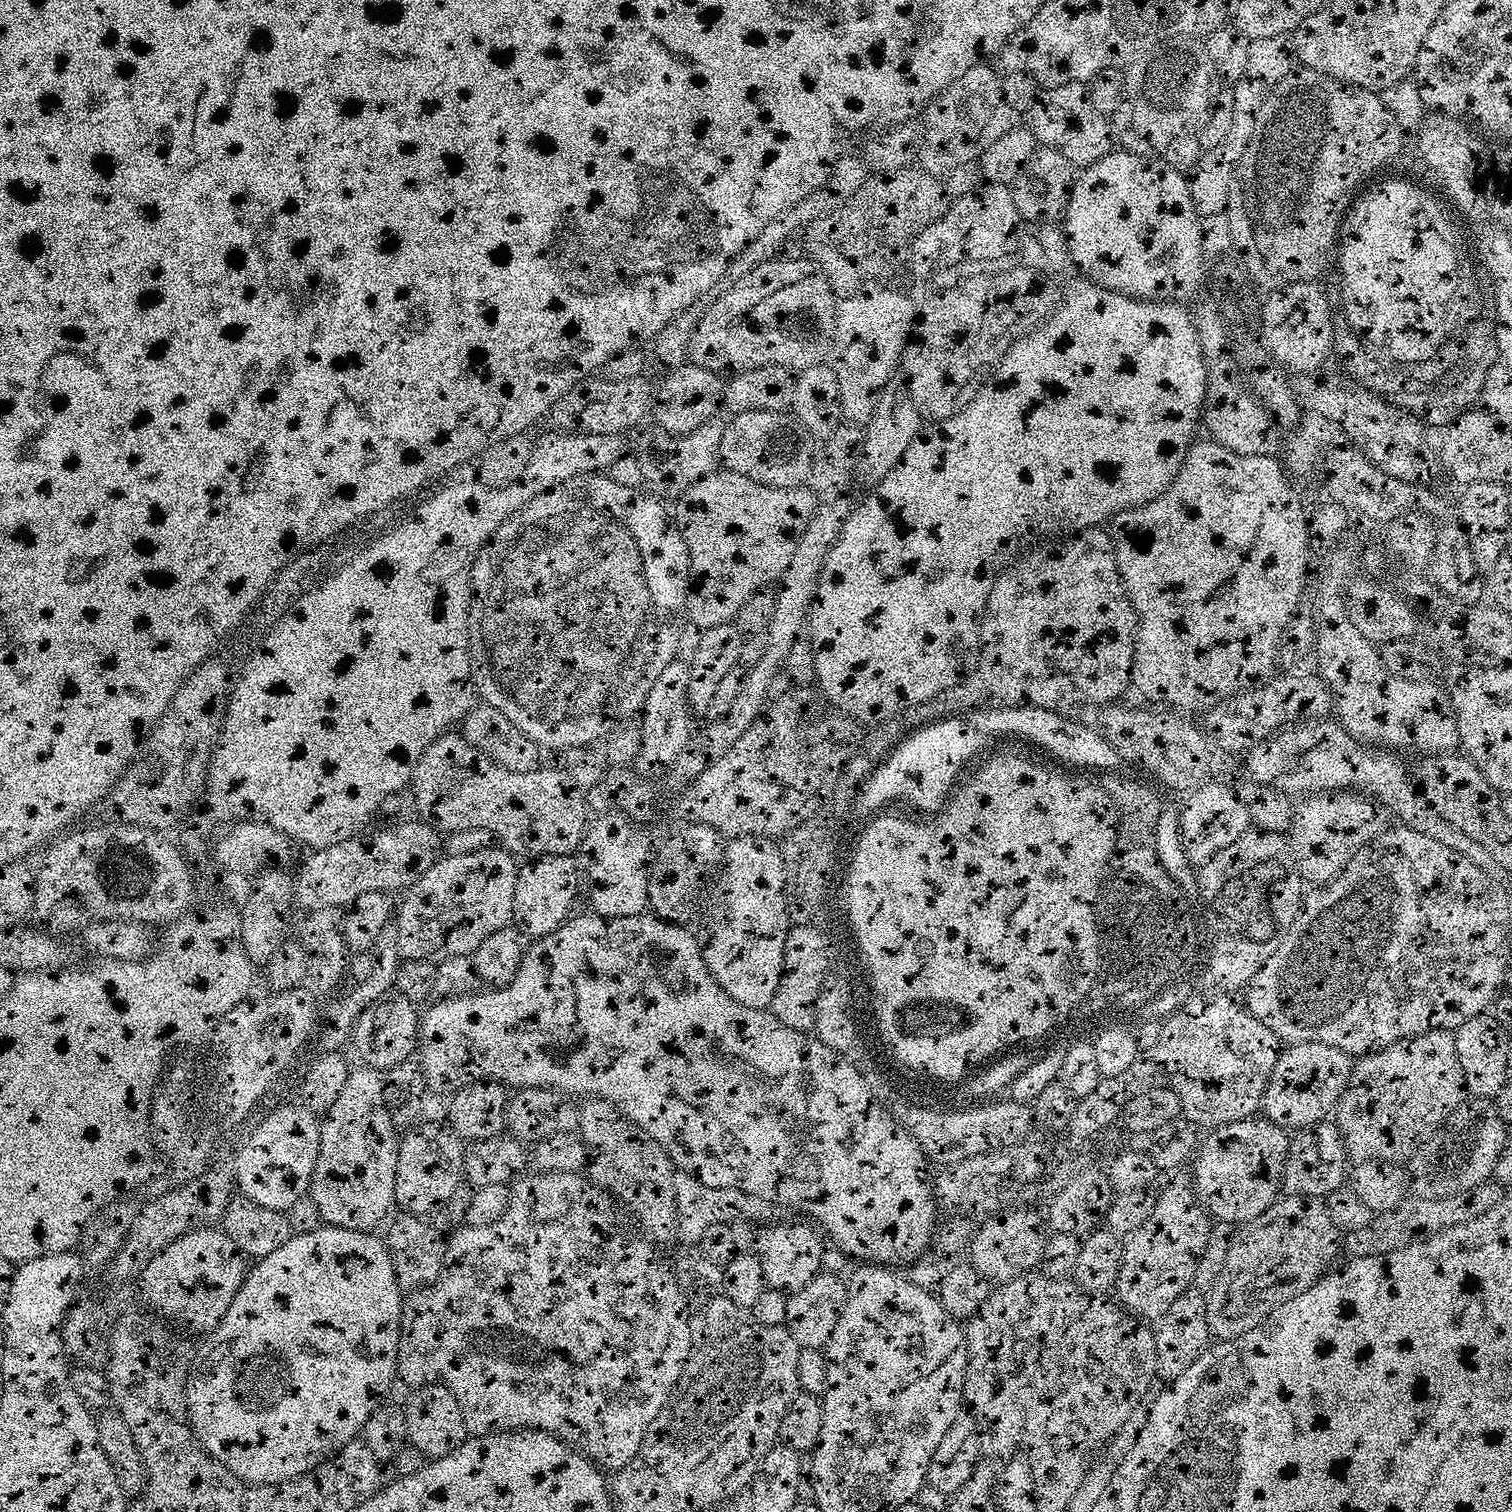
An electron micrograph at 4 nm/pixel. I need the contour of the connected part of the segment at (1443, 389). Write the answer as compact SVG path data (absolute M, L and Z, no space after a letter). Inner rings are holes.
M1326 266L1320 272L1318 277L1319 283L1324 289L1326 298L1328 299L1328 309L1332 312L1332 356L1340 359L1339 367L1345 376L1348 376L1354 382L1361 384L1366 390L1370 390L1374 394L1378 394L1386 402L1390 402L1394 406L1398 406L1402 410L1406 410L1410 414L1414 414L1419 418L1421 424L1431 426L1433 424L1437 430L1443 429L1452 423L1464 412L1469 411L1479 401L1482 394L1482 386L1486 383L1486 373L1490 371L1490 366L1498 363L1499 348L1496 341L1496 322L1491 315L1481 315L1479 320L1475 320L1473 324L1463 333L1464 349L1460 352L1460 357L1456 360L1456 365L1445 374L1441 380L1419 380L1416 376L1403 376L1395 367L1389 366L1383 359L1375 360L1368 351L1369 345L1362 342L1355 328L1352 327L1350 321L1344 313L1344 299L1342 298L1342 290L1340 289L1340 269L1336 266Z

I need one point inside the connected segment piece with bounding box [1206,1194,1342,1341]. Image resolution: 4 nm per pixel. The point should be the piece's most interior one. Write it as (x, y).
(1272, 1258)

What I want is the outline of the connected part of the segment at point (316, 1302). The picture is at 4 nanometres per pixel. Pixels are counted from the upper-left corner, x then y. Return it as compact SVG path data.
M327 1226L293 1234L286 1243L278 1246L278 1250L274 1250L274 1254L259 1257L253 1263L256 1265L247 1269L238 1294L234 1294L234 1302L230 1302L230 1310L226 1310L222 1322L205 1339L208 1341L201 1348L199 1345L186 1382L188 1417L204 1449L218 1458L218 1462L222 1462L222 1466L229 1468L245 1485L277 1484L314 1470L314 1466L346 1446L346 1442L357 1439L364 1431L366 1418L370 1418L370 1414L374 1414L376 1407L385 1399L390 1380L397 1376L398 1338L404 1302L388 1245L378 1237L370 1232Z

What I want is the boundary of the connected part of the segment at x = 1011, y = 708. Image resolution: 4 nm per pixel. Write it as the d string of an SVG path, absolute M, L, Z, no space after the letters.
M1001 705L1000 708L987 706L973 709L968 719L973 726L987 738L994 734L1014 734L1025 736L1032 744L1045 748L1056 760L1064 764L1073 764L1076 768L1116 768L1122 761L1118 750L1106 742L1106 738L1095 727L1083 724L1080 720L1071 720L1060 710L1050 708L1033 708L1023 705Z

